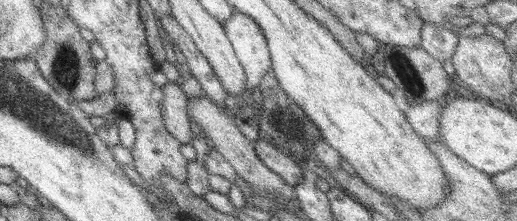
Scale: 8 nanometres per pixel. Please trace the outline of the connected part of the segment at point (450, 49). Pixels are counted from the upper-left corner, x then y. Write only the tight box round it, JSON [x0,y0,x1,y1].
[419,23,458,63]

